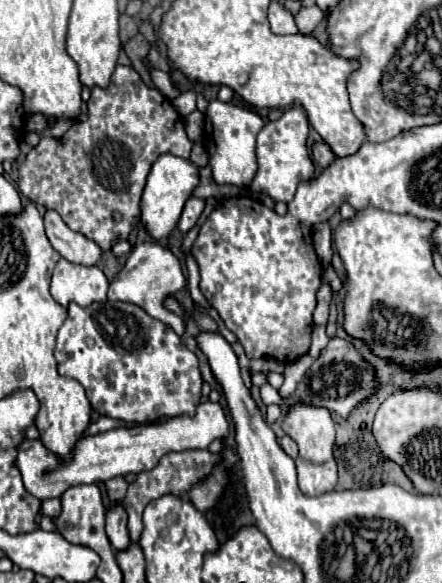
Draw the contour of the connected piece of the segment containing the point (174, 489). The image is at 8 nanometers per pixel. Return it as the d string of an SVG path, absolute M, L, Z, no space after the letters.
M189 449L189 451L179 451L179 453L167 453L159 459L157 467L153 467L151 471L141 471L137 473L137 479L133 483L129 483L127 487L127 495L123 499L123 507L129 515L129 535L131 535L131 541L137 543L139 541L139 535L143 531L143 521L141 521L141 515L143 515L143 509L149 501L153 499L159 499L167 493L175 493L175 495L183 495L185 491L189 491L195 483L203 481L213 465L219 461L219 455L213 455L209 453L207 449Z

